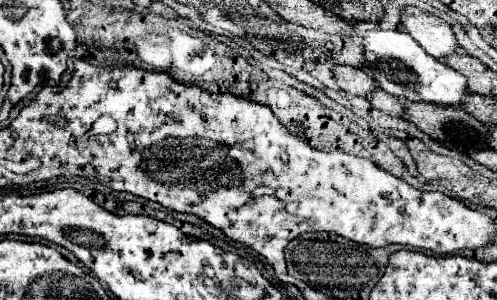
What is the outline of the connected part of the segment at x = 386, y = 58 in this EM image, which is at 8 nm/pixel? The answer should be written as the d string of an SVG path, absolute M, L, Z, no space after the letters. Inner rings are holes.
M368 31L362 37L364 49L364 67L370 71L380 89L390 95L398 95L410 101L426 101L438 105L454 105L462 103L462 97L468 93L466 79L446 63L430 57L406 31Z

